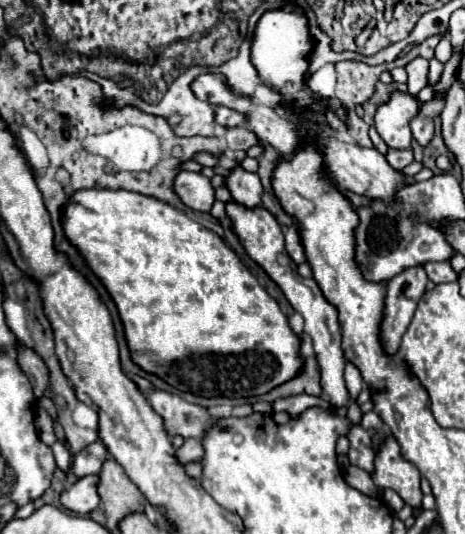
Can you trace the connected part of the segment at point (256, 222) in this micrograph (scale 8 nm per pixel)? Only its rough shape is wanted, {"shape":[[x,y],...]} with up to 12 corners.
{"shape":[[227,204],[245,252],[305,318],[331,406],[349,402],[337,308],[265,208]]}

